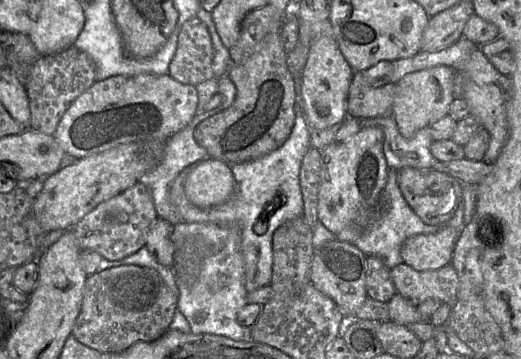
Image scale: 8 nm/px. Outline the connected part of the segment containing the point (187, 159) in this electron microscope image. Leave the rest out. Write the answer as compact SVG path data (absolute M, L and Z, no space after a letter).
M208 111L197 112L187 127L167 140L163 160L155 168L146 172L139 180L139 182L144 184L144 186L149 190L158 217L166 220L171 225L183 222L182 217L169 199L169 188L171 183L184 169L194 163L205 161L208 157L210 157L206 149L199 145L194 137L196 127L207 118Z

